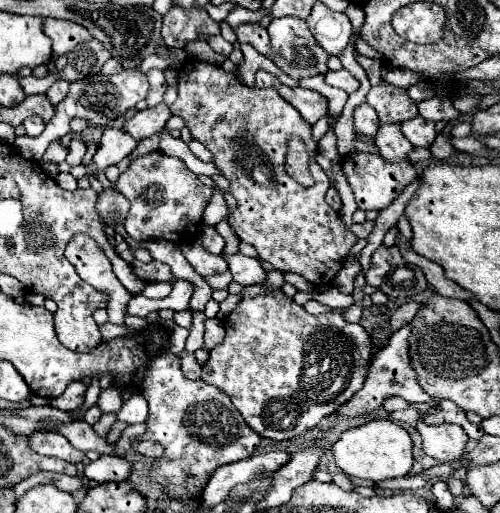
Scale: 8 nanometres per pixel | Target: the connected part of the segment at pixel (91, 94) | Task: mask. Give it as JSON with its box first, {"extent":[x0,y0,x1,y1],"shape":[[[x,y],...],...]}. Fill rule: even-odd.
{"extent":[46,69,148,141],"shape":[[[126,69],[126,71],[122,71],[118,75],[110,75],[110,77],[104,77],[98,73],[96,77],[88,77],[88,81],[70,83],[70,93],[56,107],[56,115],[46,125],[46,133],[52,135],[50,137],[52,141],[64,137],[68,133],[68,123],[74,117],[82,117],[82,119],[90,121],[92,125],[106,129],[112,125],[114,119],[122,117],[128,109],[136,107],[138,101],[146,99],[146,95],[148,95],[148,77],[146,77],[146,73],[142,73],[138,69]]]}

